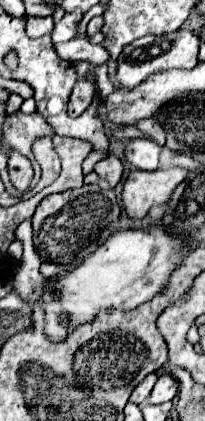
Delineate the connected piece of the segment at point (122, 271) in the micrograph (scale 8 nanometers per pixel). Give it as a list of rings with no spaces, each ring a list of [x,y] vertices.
[[[150,226],[146,230],[122,230],[122,232],[114,232],[92,256],[88,256],[84,260],[84,264],[80,264],[76,270],[68,272],[66,276],[58,278],[58,284],[54,288],[54,292],[60,294],[60,300],[52,300],[50,296],[42,296],[44,300],[44,310],[46,310],[46,334],[52,340],[62,340],[70,328],[78,326],[80,322],[90,322],[94,318],[94,314],[100,308],[118,308],[118,310],[132,310],[144,302],[148,302],[150,298],[154,298],[166,284],[170,272],[178,266],[178,262],[184,258],[184,240],[180,236],[170,236],[162,226]]]

